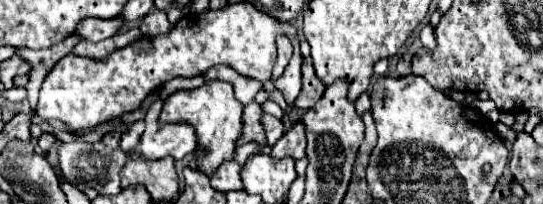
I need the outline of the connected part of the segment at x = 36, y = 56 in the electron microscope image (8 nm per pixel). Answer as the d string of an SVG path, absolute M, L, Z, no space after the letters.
M67 37L65 41L49 47L49 49L39 49L39 51L31 51L31 49L17 49L17 55L21 55L29 65L31 65L31 71L29 71L29 83L27 83L27 99L31 103L31 107L35 109L37 105L37 97L39 97L39 89L41 89L41 83L45 79L45 75L49 73L49 69L65 55L71 53L73 45L77 45L77 37Z

